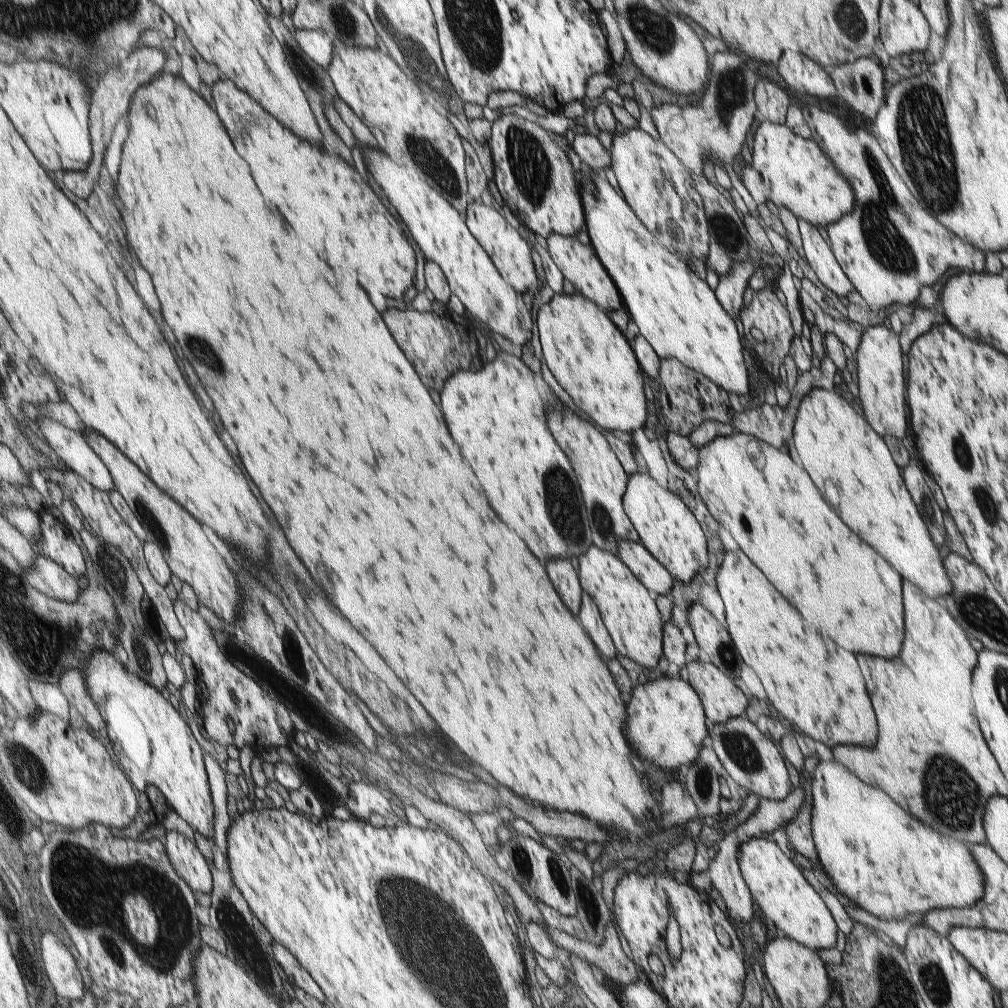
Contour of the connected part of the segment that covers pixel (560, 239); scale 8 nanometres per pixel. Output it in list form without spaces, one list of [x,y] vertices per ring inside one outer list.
[[[552,234],[548,236],[547,244],[554,264],[562,271],[565,278],[572,282],[576,292],[584,295],[588,300],[593,300],[598,308],[606,312],[618,310],[624,306],[614,281],[602,266],[591,243],[586,245],[579,242],[577,237]]]

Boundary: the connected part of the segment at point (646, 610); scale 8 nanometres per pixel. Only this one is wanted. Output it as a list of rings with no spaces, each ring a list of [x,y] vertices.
[[[595,545],[590,546],[588,552],[579,556],[578,568],[581,570],[582,588],[585,588],[586,594],[590,594],[596,601],[606,628],[609,629],[610,636],[613,637],[613,643],[616,645],[617,651],[622,656],[640,664],[645,671],[654,668],[658,664],[660,656],[662,656],[662,618],[660,618],[658,607],[654,604],[654,598],[650,598],[650,592],[630,572],[630,568],[618,558],[618,555],[601,550]]]

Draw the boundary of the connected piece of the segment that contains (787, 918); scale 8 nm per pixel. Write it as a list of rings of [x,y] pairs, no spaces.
[[[750,838],[738,847],[737,863],[751,896],[770,920],[771,928],[778,928],[778,934],[814,951],[836,946],[839,929],[830,910],[798,866],[778,848],[778,844],[764,838]]]

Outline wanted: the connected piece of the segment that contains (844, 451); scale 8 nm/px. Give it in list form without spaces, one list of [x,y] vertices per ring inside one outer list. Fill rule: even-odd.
[[[814,388],[802,398],[792,440],[806,472],[810,472],[810,476],[818,480],[818,488],[830,496],[830,504],[846,516],[846,524],[850,524],[860,538],[874,544],[874,548],[902,572],[904,580],[934,599],[953,591],[953,581],[942,564],[938,546],[904,486],[900,468],[894,464],[886,441],[870,428],[869,421],[836,394],[836,390]]]

